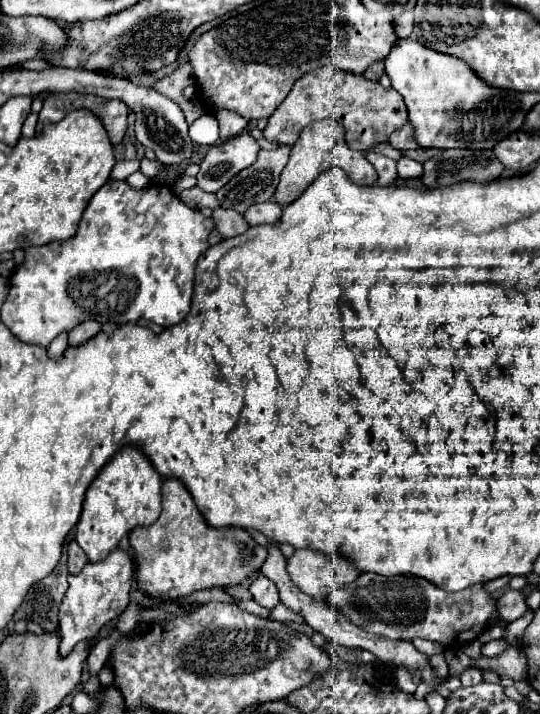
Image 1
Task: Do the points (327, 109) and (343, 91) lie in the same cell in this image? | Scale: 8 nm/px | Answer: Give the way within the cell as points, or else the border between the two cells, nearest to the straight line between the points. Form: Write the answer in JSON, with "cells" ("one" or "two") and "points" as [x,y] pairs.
{"cells":"one","points":[[333,99]]}

